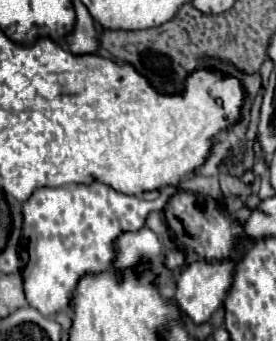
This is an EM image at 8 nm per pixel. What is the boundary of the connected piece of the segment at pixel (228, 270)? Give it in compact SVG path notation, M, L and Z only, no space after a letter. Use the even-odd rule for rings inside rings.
M221 259L221 261L195 261L191 263L181 277L177 279L177 293L175 301L179 309L193 319L193 323L203 323L209 321L209 317L221 307L221 303L227 297L227 291L231 289L233 283L233 269L235 269L235 259Z

